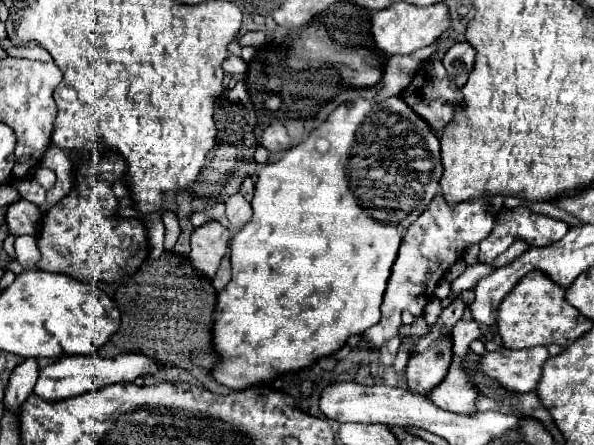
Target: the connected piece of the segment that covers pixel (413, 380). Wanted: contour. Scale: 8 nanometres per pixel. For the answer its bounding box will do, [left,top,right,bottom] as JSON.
[405,289,473,395]

